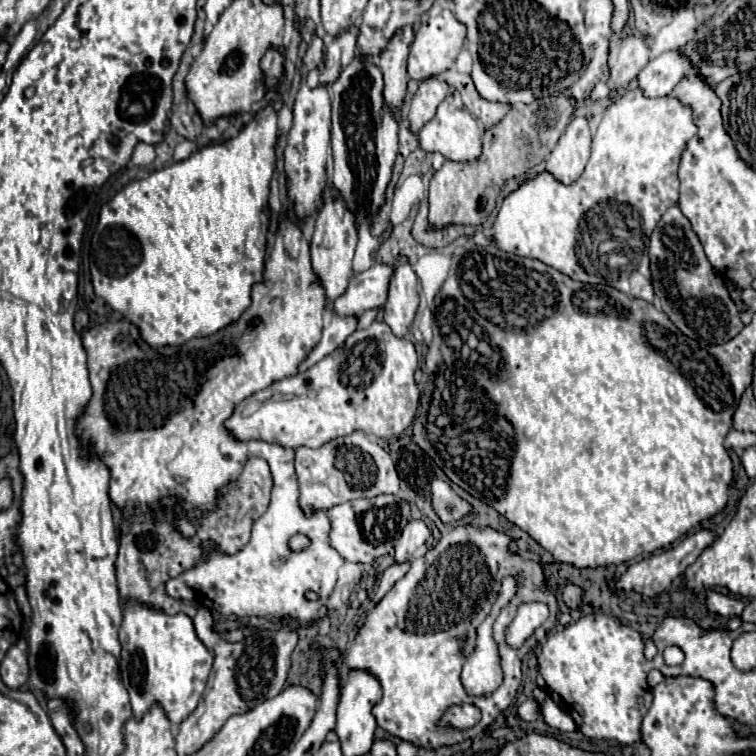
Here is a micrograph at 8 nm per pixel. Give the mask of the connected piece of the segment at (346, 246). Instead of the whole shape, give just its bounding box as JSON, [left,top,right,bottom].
[310,188,358,304]

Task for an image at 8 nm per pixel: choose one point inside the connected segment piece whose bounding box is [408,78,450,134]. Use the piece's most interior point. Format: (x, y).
(431, 92)

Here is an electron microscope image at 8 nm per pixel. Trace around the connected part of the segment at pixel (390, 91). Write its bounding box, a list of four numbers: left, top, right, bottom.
[378,34,408,116]

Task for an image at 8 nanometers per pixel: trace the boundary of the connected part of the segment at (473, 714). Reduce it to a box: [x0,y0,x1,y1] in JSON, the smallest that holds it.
[442,704,480,730]

